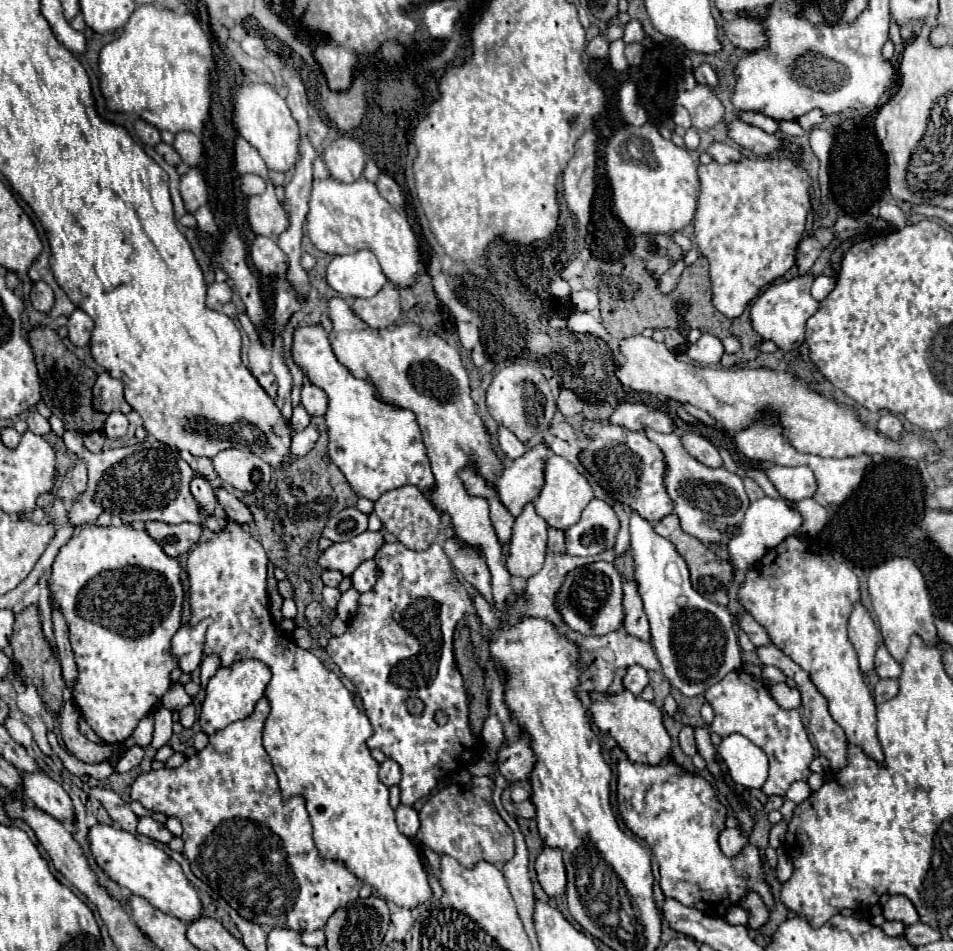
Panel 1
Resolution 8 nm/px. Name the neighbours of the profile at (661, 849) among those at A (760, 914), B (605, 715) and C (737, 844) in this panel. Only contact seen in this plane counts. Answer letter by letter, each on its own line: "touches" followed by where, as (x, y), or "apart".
A: touches (759, 895)
B: touches (640, 762)
C: touches (721, 848)

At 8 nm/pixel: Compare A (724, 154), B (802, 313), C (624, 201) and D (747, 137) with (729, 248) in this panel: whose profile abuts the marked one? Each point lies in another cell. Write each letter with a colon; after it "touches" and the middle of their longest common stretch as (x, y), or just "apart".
A: touches (728, 161)
B: touches (760, 291)
C: touches (698, 195)
D: touches (756, 156)

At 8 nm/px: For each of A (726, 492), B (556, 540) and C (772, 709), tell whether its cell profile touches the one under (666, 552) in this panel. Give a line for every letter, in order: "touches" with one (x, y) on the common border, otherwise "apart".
A: apart
B: apart
C: touches (721, 678)

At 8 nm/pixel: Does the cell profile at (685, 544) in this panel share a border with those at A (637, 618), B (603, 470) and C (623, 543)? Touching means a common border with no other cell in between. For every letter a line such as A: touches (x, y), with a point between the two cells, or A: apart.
A: apart
B: touches (662, 517)
C: apart

